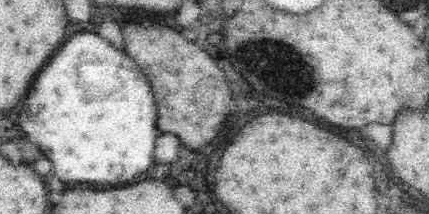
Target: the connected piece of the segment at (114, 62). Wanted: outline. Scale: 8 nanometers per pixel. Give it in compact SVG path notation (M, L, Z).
M78 32L74 36L70 36L62 48L56 50L56 54L50 58L50 64L46 64L46 68L42 68L42 72L34 78L34 84L30 84L30 92L26 94L26 100L20 106L20 122L23 134L28 137L30 142L34 142L33 149L41 153L42 156L48 157L52 163L52 168L56 178L62 182L78 182L78 184L120 184L120 182L130 182L136 176L144 174L154 158L154 140L160 134L156 128L156 120L158 120L158 112L154 106L154 98L150 92L150 84L146 82L144 74L140 72L140 68L134 64L134 60L124 54L118 52L114 46L110 46L106 40L102 40L98 34L92 32Z

